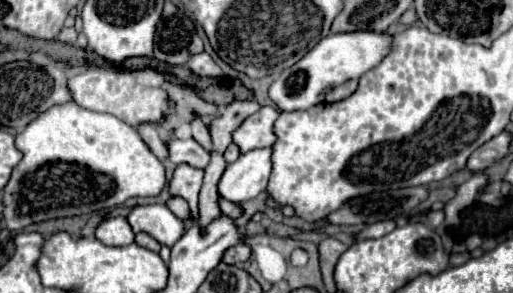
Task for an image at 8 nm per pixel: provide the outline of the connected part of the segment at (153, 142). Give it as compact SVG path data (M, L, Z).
M150 123L136 125L136 129L138 129L138 133L142 135L144 143L152 149L152 153L154 153L162 163L166 163L166 161L168 161L168 153L166 153L166 145L164 145L158 129L156 129L154 125L150 125Z

